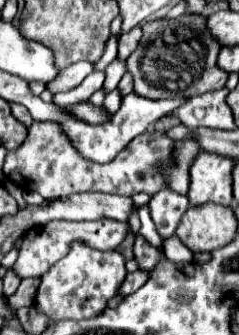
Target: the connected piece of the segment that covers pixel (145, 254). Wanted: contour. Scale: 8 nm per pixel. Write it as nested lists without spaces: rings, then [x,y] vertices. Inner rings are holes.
[[[137,236],[135,238],[135,258],[139,260],[139,266],[145,268],[145,270],[153,270],[161,258],[163,258],[163,252],[155,246],[151,246],[143,236]]]

